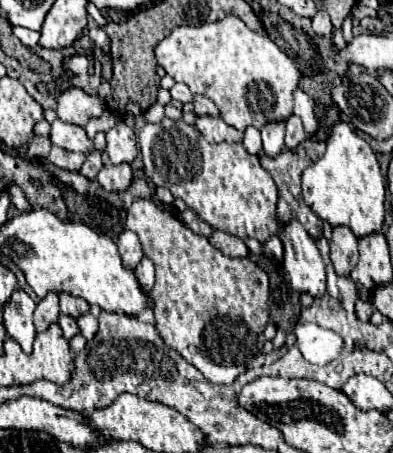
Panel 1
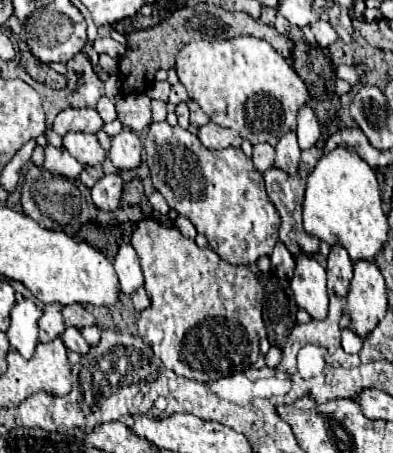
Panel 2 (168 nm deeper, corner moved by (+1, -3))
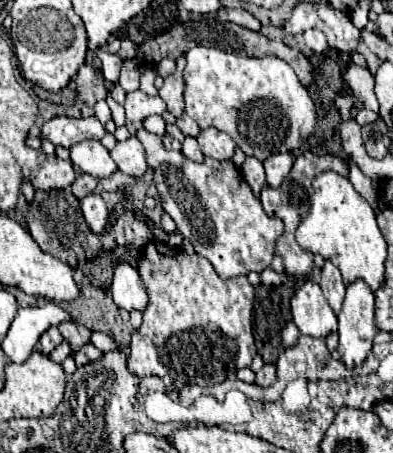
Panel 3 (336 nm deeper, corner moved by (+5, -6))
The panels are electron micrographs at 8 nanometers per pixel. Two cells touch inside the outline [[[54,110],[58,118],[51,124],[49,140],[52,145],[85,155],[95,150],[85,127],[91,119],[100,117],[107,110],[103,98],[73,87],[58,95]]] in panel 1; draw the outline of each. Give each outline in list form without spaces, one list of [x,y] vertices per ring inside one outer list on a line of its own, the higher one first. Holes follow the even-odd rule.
[[[70,88],[61,92],[54,107],[57,119],[86,127],[91,119],[98,118],[107,110],[105,100],[98,95],[90,95],[81,88]]]
[[[56,119],[51,124],[51,134],[49,137],[52,145],[88,155],[94,149],[93,139],[86,135],[85,127],[76,126],[63,120]]]

